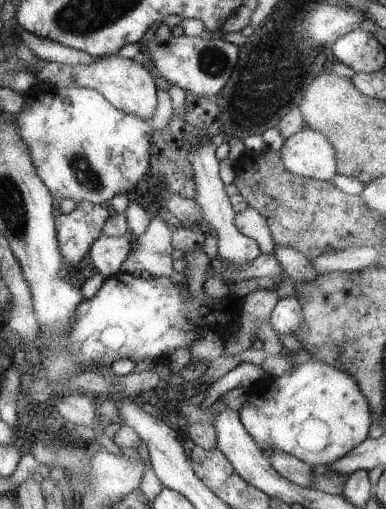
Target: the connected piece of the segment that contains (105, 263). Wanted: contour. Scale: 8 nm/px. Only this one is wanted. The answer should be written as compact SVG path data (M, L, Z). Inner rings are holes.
M103 233L93 243L88 258L97 271L110 278L121 273L124 261L131 250L131 243L127 237L113 237Z

